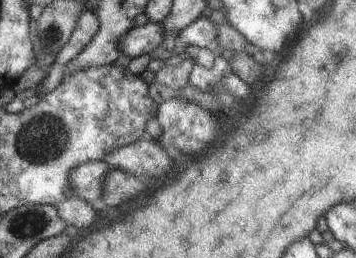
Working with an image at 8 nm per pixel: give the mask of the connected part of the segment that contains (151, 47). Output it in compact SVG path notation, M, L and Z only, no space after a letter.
M162 22L135 25L122 37L122 54L132 58L145 53L151 54L162 45L163 38L164 25Z

